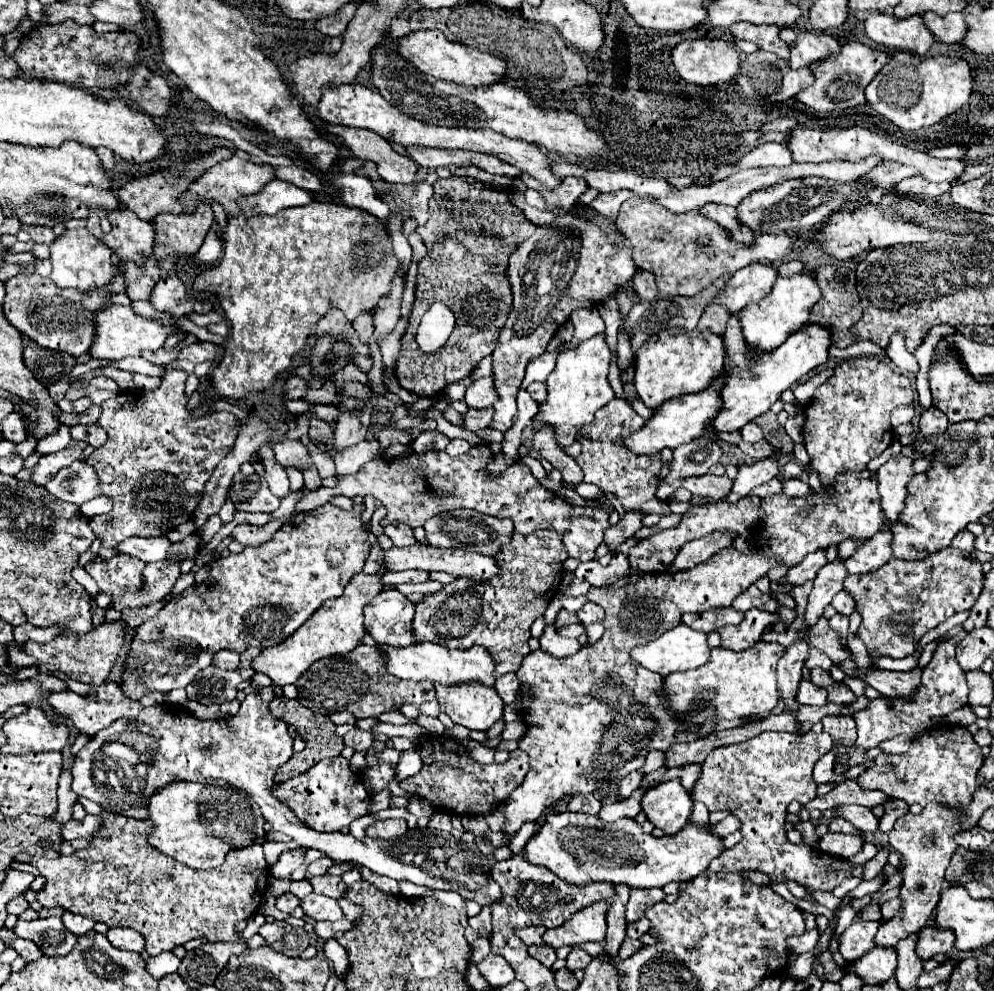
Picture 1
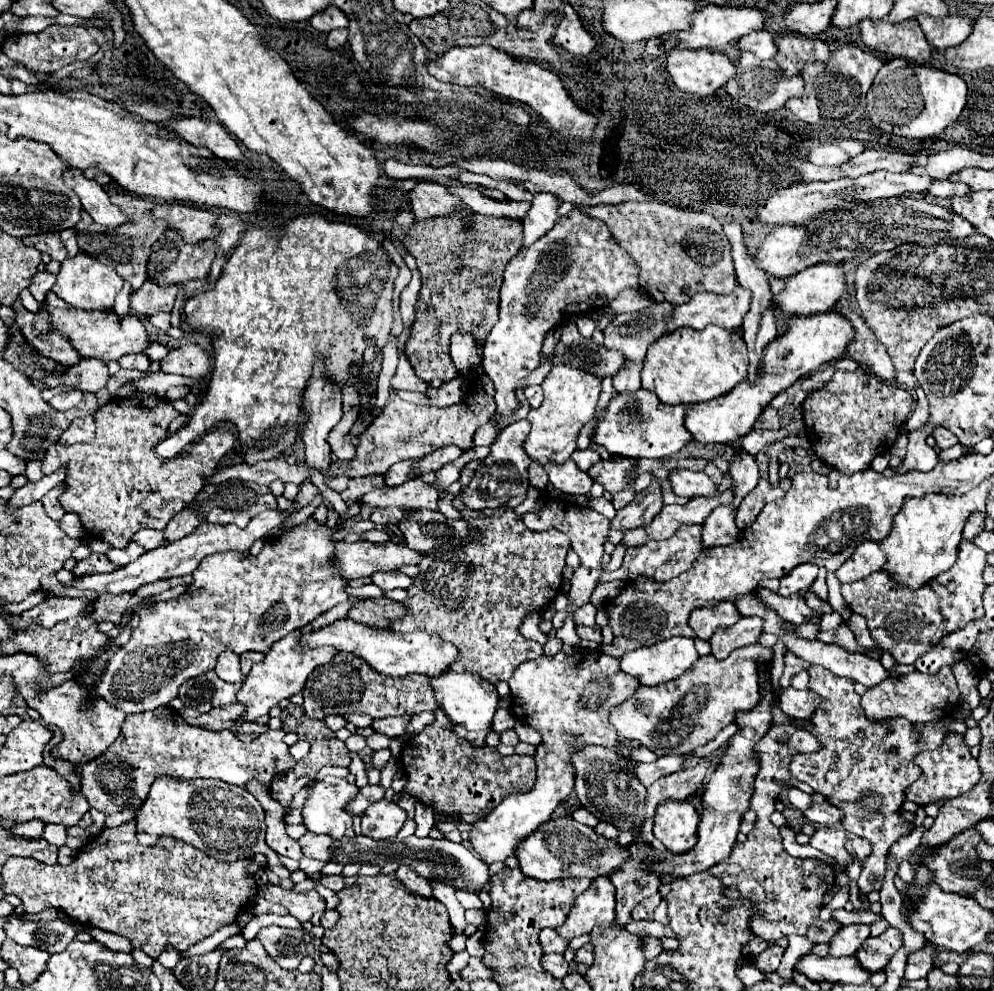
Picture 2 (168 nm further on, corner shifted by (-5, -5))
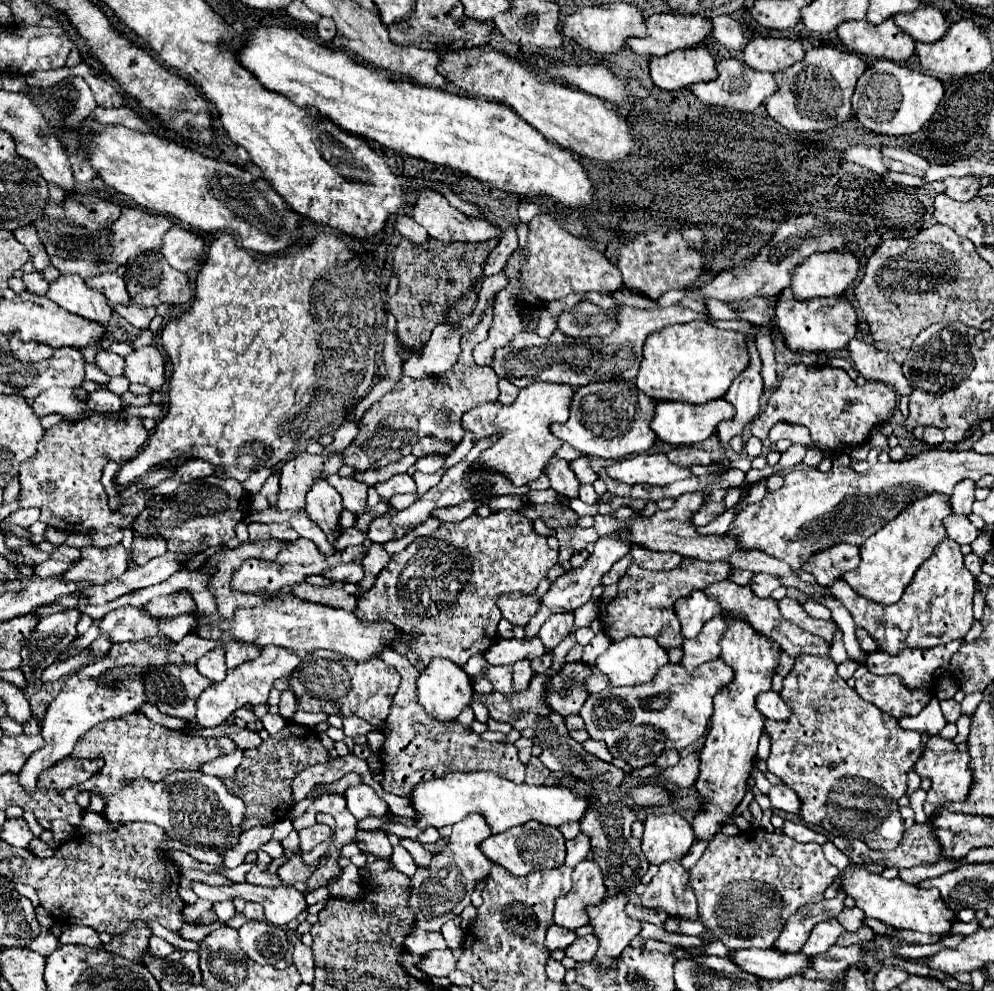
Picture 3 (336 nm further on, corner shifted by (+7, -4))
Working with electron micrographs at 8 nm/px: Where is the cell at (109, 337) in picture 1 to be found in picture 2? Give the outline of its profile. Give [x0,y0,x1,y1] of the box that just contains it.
[39,303,149,361]

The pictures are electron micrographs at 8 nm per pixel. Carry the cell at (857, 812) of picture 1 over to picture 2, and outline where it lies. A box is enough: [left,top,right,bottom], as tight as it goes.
[803,801,841,825]

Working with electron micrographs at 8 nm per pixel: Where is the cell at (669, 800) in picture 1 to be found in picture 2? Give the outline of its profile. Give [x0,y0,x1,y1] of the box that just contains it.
[653,801,699,853]

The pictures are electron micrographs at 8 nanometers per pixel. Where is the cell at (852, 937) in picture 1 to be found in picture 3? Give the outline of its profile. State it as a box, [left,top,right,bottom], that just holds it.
[801,920,845,956]

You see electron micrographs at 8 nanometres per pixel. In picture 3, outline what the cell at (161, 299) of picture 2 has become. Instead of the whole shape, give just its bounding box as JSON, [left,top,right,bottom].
[85,272,131,306]

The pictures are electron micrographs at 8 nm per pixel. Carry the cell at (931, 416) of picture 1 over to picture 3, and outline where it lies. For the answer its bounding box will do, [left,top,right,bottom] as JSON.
[923,426,945,446]

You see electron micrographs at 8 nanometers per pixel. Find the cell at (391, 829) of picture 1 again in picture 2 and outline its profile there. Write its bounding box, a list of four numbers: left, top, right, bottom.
[361,799,407,839]

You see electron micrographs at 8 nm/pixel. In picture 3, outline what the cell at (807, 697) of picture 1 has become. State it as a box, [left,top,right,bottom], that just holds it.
[757,690,791,720]

